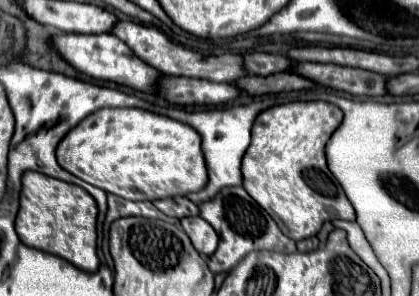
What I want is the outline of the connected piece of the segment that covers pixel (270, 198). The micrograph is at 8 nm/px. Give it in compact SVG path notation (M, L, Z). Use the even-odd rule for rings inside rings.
M328 102L278 104L268 110L262 110L254 120L252 140L242 158L242 186L268 214L274 214L284 224L284 228L288 228L292 240L304 240L308 236L314 236L324 220L354 220L354 208L348 198L344 198L342 188L336 184L336 178L328 172L324 160L324 144L328 142L330 134L336 130L340 120L340 108Z

